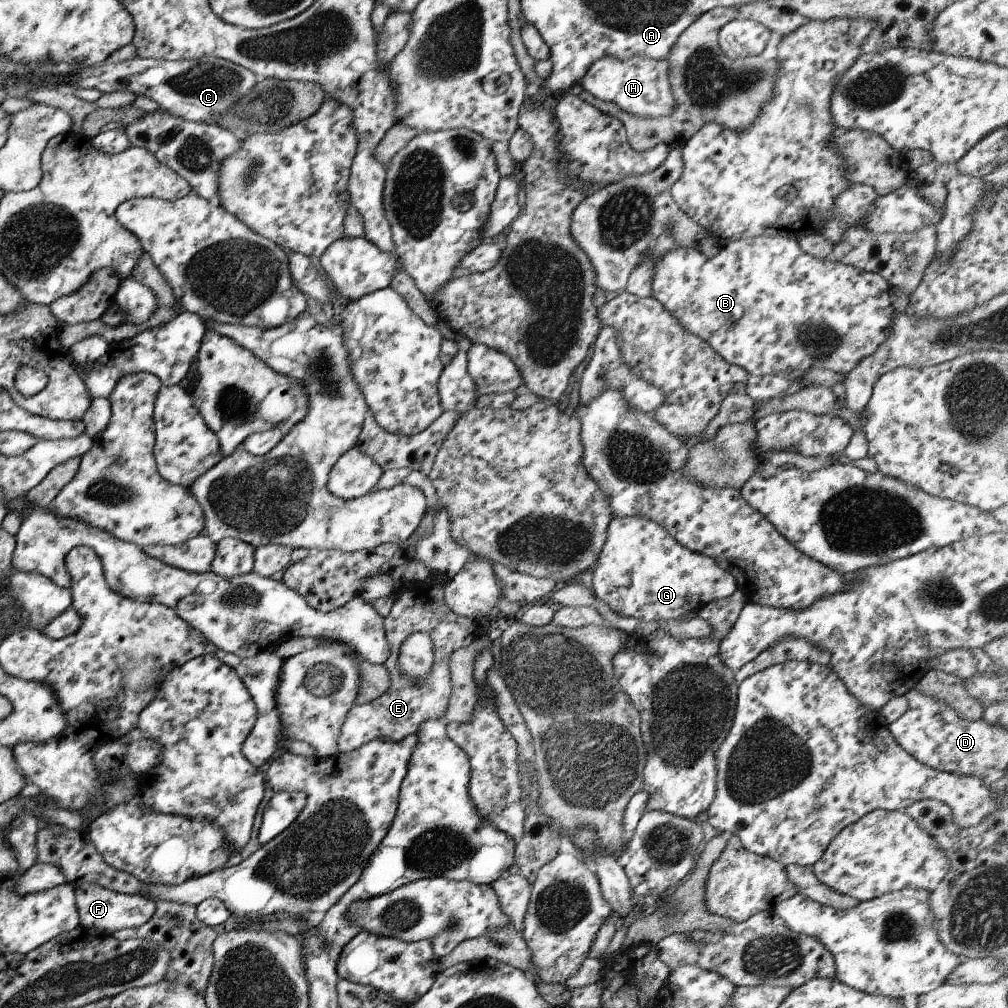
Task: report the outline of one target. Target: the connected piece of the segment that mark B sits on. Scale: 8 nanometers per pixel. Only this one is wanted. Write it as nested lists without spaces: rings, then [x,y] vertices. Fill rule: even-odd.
[[[777,234],[775,236],[758,236],[755,238],[749,239],[737,239],[736,241],[728,241],[728,243],[724,247],[719,248],[719,252],[715,254],[715,256],[708,258],[703,255],[699,249],[693,248],[691,245],[683,246],[677,245],[674,246],[671,250],[668,250],[659,260],[654,262],[652,268],[652,277],[651,277],[651,290],[650,296],[653,297],[661,306],[669,311],[671,316],[674,316],[678,323],[685,329],[698,336],[701,340],[707,342],[707,344],[716,352],[717,355],[721,356],[723,360],[726,360],[729,364],[737,365],[741,367],[744,371],[747,371],[749,375],[772,375],[779,374],[785,371],[793,371],[796,369],[797,371],[805,372],[810,368],[819,368],[824,371],[831,371],[836,373],[837,375],[843,375],[845,378],[846,374],[861,360],[865,359],[866,356],[869,356],[872,352],[875,352],[875,349],[891,334],[891,328],[893,328],[893,307],[891,307],[891,302],[893,298],[890,294],[890,284],[886,281],[884,277],[879,276],[877,273],[872,273],[869,271],[864,271],[863,269],[854,267],[853,265],[845,264],[836,260],[831,260],[829,256],[824,259],[816,259],[814,256],[805,254],[798,245],[797,239],[793,236],[787,236],[787,234]]]

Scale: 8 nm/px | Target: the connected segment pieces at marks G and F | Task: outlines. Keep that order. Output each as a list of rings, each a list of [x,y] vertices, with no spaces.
[[[631,515],[628,517],[613,517],[606,528],[606,539],[602,546],[601,552],[599,553],[598,559],[591,566],[592,582],[589,583],[589,587],[594,596],[604,602],[617,614],[621,616],[632,616],[637,620],[644,621],[671,621],[681,618],[686,612],[698,611],[702,606],[705,606],[708,602],[727,598],[736,589],[736,580],[710,557],[695,551],[690,551],[685,548],[682,544],[679,544],[672,536],[660,527],[659,524],[649,520],[647,517],[641,515]]]
[[[97,883],[74,886],[74,901],[78,912],[78,924],[87,930],[112,934],[121,929],[134,929],[153,916],[155,903],[143,895],[128,895],[103,888]]]

